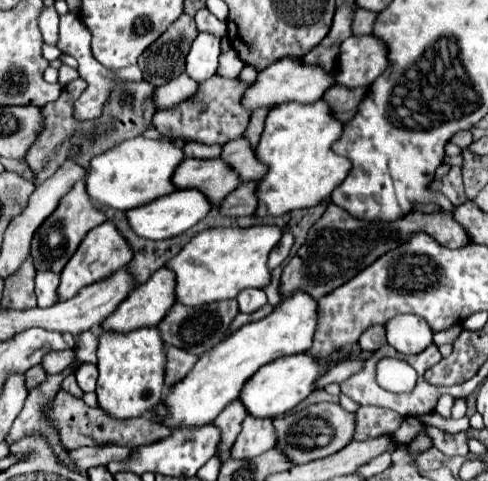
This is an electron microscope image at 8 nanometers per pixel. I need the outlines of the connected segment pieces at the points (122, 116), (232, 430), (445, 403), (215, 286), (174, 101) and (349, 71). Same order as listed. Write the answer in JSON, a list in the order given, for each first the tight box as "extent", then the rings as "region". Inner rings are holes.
[{"extent":[25,77,155,185],"region":[[[79,77],[79,79],[75,79],[75,81],[71,81],[69,85],[63,87],[63,91],[61,91],[57,101],[51,101],[45,107],[41,107],[41,111],[45,115],[45,129],[39,135],[39,139],[35,141],[35,145],[31,147],[31,151],[25,155],[29,167],[33,169],[33,173],[37,177],[35,185],[39,185],[47,177],[51,177],[63,165],[63,161],[67,159],[69,147],[73,147],[73,145],[81,147],[77,163],[89,169],[89,161],[95,155],[119,145],[125,139],[137,137],[147,127],[151,127],[151,117],[155,113],[155,109],[151,105],[151,95],[153,95],[151,83],[147,83],[147,81],[125,83],[123,87],[117,87],[111,93],[111,99],[107,101],[107,107],[103,109],[103,115],[99,119],[95,119],[95,121],[75,121],[73,115],[71,115],[73,103],[83,93],[85,87],[87,87],[87,83],[83,83],[83,79]]]},{"extent":[213,399,247,455],"region":[[[235,399],[233,403],[229,403],[221,413],[219,417],[213,421],[215,427],[219,427],[221,431],[221,441],[217,445],[217,455],[223,455],[225,451],[231,449],[233,441],[237,439],[239,435],[239,427],[241,427],[241,421],[247,417],[247,411],[243,411],[243,403],[239,403],[239,399]]]},{"extent":[435,395,453,419],"region":[[[443,395],[435,407],[435,413],[439,413],[441,417],[449,419],[451,417],[451,407],[453,407],[453,397],[451,395]]]},{"extent":[165,227,281,307],"region":[[[251,227],[251,229],[205,229],[197,233],[173,259],[165,263],[167,269],[175,273],[175,301],[187,307],[199,307],[215,301],[235,299],[241,289],[259,287],[263,289],[269,283],[269,269],[267,269],[267,255],[281,239],[279,227]]]},{"extent":[153,73,197,111],"region":[[[181,73],[179,77],[171,79],[167,85],[161,85],[155,89],[153,105],[157,111],[159,109],[171,109],[195,93],[197,93],[197,83],[193,79],[189,79],[185,73]]]},{"extent":[335,35,387,87],"region":[[[373,35],[349,37],[341,43],[335,83],[345,87],[367,87],[387,67],[387,47]]]}]

